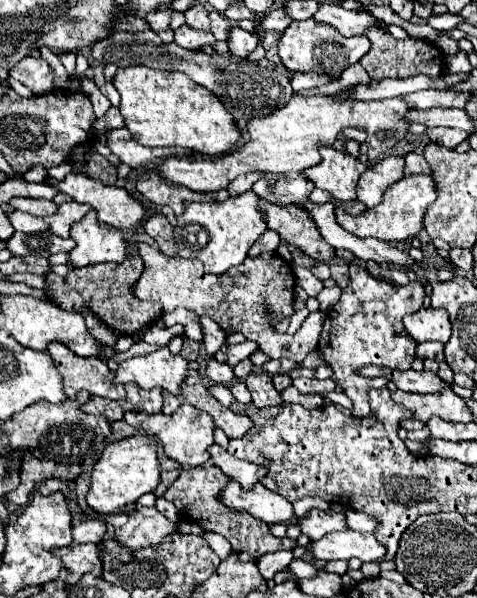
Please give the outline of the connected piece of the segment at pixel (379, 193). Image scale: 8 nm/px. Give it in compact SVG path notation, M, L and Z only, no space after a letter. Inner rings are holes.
M385 157L375 163L363 179L359 179L359 201L363 201L369 209L383 201L383 193L403 179L405 175L405 159L403 157Z

